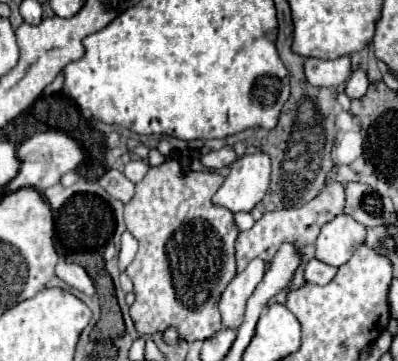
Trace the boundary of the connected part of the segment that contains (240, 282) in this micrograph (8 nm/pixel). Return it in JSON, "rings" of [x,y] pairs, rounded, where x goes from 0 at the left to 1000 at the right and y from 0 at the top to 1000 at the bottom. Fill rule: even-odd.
{"rings":[[[633,717],[623,740],[578,778],[578,789],[553,823],[553,873],[563,906],[598,911],[608,900],[618,834],[633,823],[638,801],[648,795],[653,773],[663,767],[663,751],[668,751],[663,723]]]}

